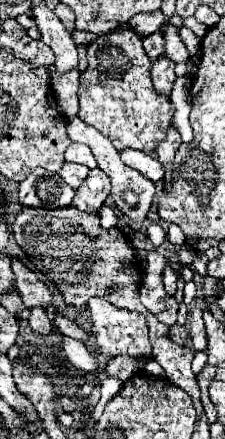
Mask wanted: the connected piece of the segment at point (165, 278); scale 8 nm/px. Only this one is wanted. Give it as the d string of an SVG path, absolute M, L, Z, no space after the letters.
M166 266L164 268L164 272L162 272L162 282L164 282L164 288L166 288L166 292L170 294L170 296L174 296L174 292L176 292L176 274L174 274L174 270L170 268L170 266Z

